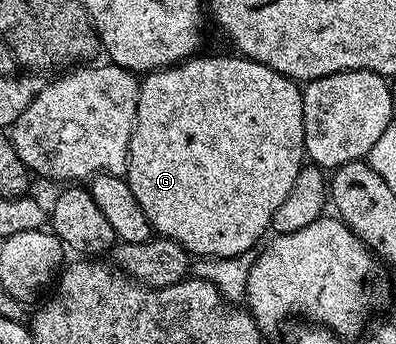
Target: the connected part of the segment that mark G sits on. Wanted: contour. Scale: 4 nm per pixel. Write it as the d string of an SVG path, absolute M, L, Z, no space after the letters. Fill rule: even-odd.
M195 55L187 60L179 61L176 65L169 65L166 69L155 69L152 73L147 73L141 78L138 87L138 106L136 107L136 123L132 131L132 139L130 140L130 161L126 165L124 174L126 181L130 184L132 195L136 195L136 203L140 203L144 215L148 215L148 223L151 230L159 237L167 237L176 243L180 243L186 248L186 252L198 259L209 259L211 257L235 257L241 253L250 253L253 245L261 239L265 233L268 233L270 224L272 223L272 215L276 215L276 211L280 211L280 203L284 203L288 191L292 191L292 182L296 180L296 175L302 170L304 158L306 157L306 144L304 143L304 103L302 102L302 89L299 82L291 81L289 77L280 75L276 71L272 71L266 65L262 65L259 61L252 61L249 57L241 55L233 55L234 57L202 57L203 55Z

